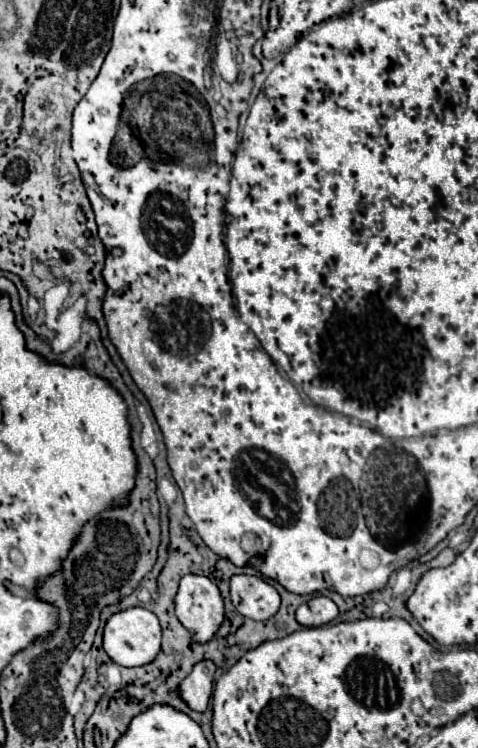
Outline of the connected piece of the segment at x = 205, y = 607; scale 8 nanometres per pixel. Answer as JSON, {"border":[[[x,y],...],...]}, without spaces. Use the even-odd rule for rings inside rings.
{"border":[[[188,574],[180,580],[180,588],[176,594],[176,618],[182,622],[182,626],[186,630],[192,632],[192,638],[198,644],[204,644],[208,640],[212,640],[212,636],[218,632],[218,628],[224,622],[224,600],[220,596],[218,586],[206,578],[206,576],[198,576],[198,574]]]}

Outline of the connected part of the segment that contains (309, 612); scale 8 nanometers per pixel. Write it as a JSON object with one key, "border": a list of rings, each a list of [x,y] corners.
{"border":[[[316,596],[304,602],[296,612],[296,618],[308,618],[308,626],[324,626],[332,622],[336,616],[338,606],[328,596]]]}

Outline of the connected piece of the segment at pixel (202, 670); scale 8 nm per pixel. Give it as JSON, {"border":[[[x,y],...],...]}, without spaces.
{"border":[[[212,660],[198,662],[192,672],[180,684],[180,696],[188,702],[188,706],[196,712],[204,712],[208,708],[208,700],[212,696],[216,664]]]}

